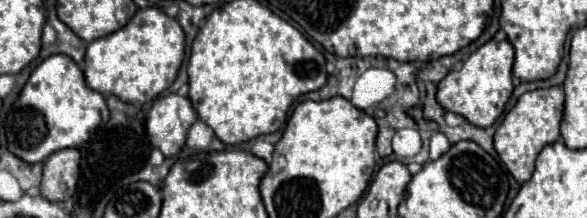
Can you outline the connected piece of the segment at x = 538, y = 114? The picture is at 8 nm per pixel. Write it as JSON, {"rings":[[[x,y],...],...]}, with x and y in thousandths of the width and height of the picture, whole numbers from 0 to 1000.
{"rings":[[[928,404],[928,413],[908,413],[894,422],[881,477],[864,514],[857,560],[850,569],[843,606],[843,688],[871,807],[891,844],[905,817],[911,771],[911,725],[925,688],[925,670],[952,642],[952,569],[959,541],[959,468],[963,431],[956,404]]]}

